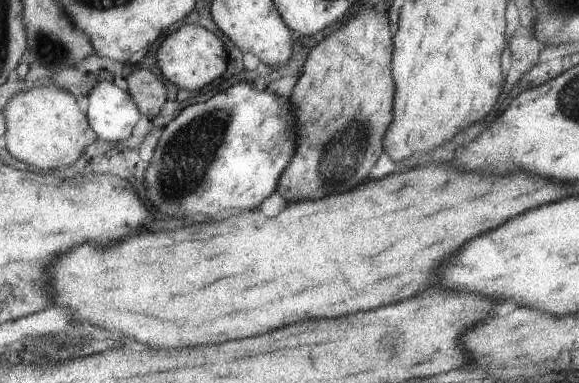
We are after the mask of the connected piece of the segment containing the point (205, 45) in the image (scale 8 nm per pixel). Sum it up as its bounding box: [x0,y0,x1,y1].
[156,25,228,91]

